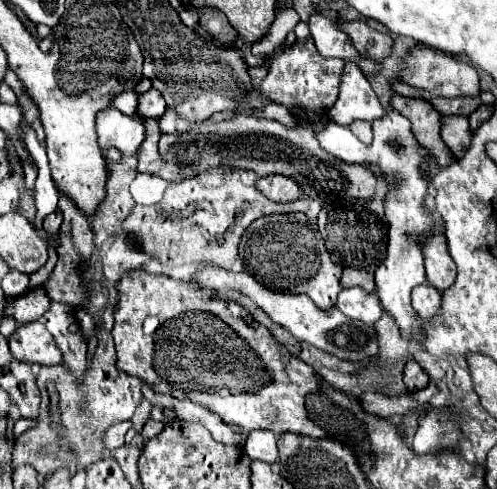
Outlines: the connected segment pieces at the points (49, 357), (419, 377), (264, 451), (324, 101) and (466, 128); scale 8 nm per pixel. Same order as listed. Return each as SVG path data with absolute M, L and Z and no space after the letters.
M39 320L19 326L11 334L9 346L17 360L29 364L55 366L63 362L63 354L59 354L59 348L55 346L55 338L51 338L51 332Z
M409 360L405 364L405 376L403 376L403 382L409 390L419 390L419 388L425 388L429 384L429 376L427 372L417 364L417 360Z
M269 430L251 432L245 442L245 452L251 460L261 460L273 464L277 460L277 438Z
M297 40L291 50L275 56L271 62L271 70L267 78L261 82L259 92L263 94L265 100L277 102L287 108L313 110L323 113L335 104L335 98L339 94L339 84L341 84L341 70L343 70L343 60L341 58L325 58L315 50L313 40Z
M461 115L441 117L441 138L457 159L461 159L470 146L472 134L468 118Z

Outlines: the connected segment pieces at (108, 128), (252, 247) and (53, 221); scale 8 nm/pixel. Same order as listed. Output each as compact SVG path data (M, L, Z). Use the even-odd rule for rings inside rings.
M105 108L97 114L97 134L101 148L117 148L123 158L129 158L137 154L145 138L145 126L139 118Z
M269 214L249 224L239 242L239 256L243 258L245 272L269 290L285 294L307 294L319 308L335 306L341 292L339 274L341 266L331 262L325 242L317 230L317 222L307 214Z
M57 210L57 212L49 214L49 216L45 216L45 220L43 220L43 230L49 232L49 234L57 234L61 222L63 222L63 214Z

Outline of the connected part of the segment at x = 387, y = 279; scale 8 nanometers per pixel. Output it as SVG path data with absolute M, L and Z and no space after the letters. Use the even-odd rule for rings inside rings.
M389 110L381 120L375 122L375 138L371 146L363 146L349 128L343 128L335 122L329 122L319 134L319 144L323 150L333 154L335 158L347 162L347 164L369 164L375 163L379 166L383 178L389 182L389 192L385 198L385 212L389 220L389 246L387 246L387 258L375 272L375 282L379 290L379 300L383 308L395 318L399 324L403 336L413 338L417 342L423 340L423 334L419 332L421 324L415 320L415 310L411 308L411 290L425 280L425 266L423 266L423 254L417 244L419 234L427 234L435 222L433 214L427 210L425 196L431 182L421 178L419 164L423 162L423 154L419 152L419 144L411 132L411 124L405 116L401 116L395 110ZM391 180L397 180L399 184L393 186Z

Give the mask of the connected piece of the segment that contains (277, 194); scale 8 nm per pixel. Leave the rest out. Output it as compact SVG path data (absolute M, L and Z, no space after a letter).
M271 174L271 176L259 178L255 186L273 202L291 202L301 196L299 184L293 178L287 178L281 174Z

